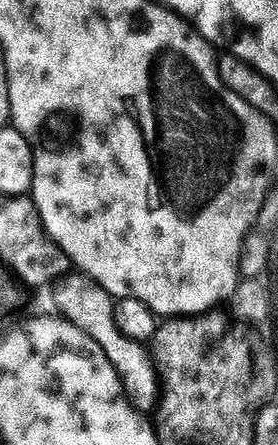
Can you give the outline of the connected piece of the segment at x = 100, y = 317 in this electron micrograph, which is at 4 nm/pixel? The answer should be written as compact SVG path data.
M79 270L69 271L67 276L60 277L55 281L52 290L52 300L56 303L55 311L74 326L78 326L78 330L90 334L90 338L94 338L94 342L102 346L102 354L110 358L110 366L114 366L128 401L139 412L155 413L162 393L162 379L158 365L151 351L141 341L124 334L118 328L118 322L114 322L116 300L112 295Z

